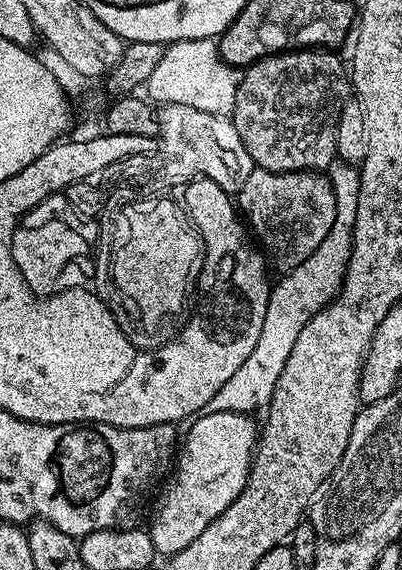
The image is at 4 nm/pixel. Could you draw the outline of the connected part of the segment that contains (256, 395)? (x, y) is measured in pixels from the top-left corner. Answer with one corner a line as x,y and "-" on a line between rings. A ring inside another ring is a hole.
336,159
329,168
333,198
337,198
337,218
333,218
333,230
325,234
325,242
301,262
291,272
282,273
274,281
269,302
265,306
265,326
261,330
261,338
257,338
257,346
253,346
253,354
245,358
245,362
213,394
207,404
209,412
246,412
266,409
271,402
271,395
275,389
277,378
281,378
281,370
285,370
285,361
293,350
293,342
297,342
297,334
327,303
339,292
345,278
345,270
351,253
351,231
357,218
357,194
359,193
359,168
354,164
346,164

